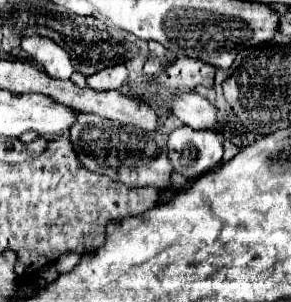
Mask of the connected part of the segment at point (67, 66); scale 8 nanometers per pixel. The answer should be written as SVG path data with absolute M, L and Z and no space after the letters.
M46 36L24 38L22 50L28 52L54 78L70 78L74 72L68 54L54 40Z

